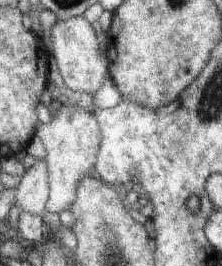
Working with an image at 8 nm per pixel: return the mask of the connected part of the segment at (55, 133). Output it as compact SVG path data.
M63 105L56 119L51 124L38 125L39 139L44 143L48 163L50 194L46 210L59 215L72 209L75 203L79 182L93 174L93 167L98 157L102 137L93 113L84 109Z

